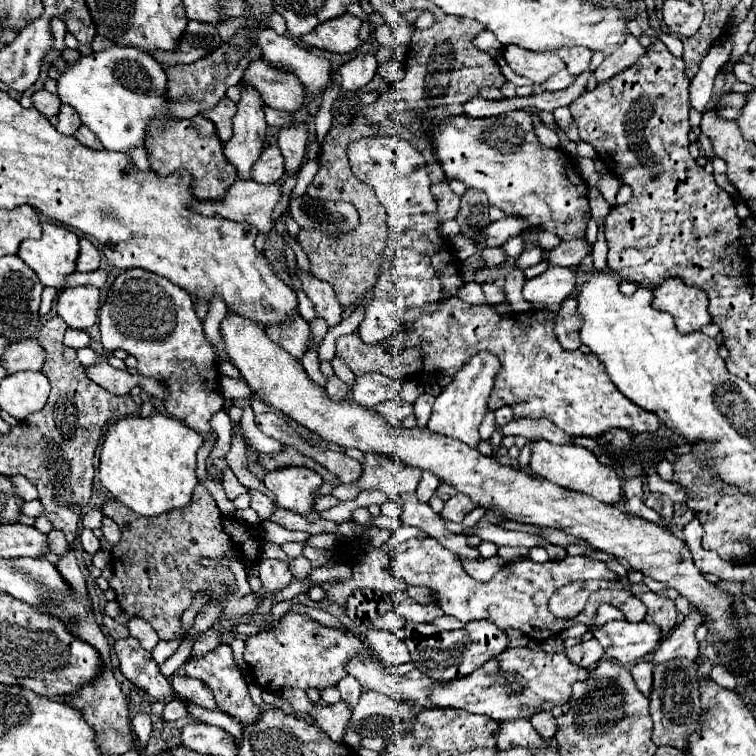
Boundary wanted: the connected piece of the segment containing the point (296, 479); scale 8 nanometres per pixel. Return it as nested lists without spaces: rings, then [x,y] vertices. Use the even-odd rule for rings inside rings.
[[[290,466],[268,472],[264,484],[276,496],[278,508],[306,516],[314,510],[316,490],[324,484],[324,478],[310,468]]]

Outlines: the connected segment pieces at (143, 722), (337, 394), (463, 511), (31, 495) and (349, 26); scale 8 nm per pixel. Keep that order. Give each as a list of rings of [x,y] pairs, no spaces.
[[[136,714],[132,718],[132,728],[140,740],[140,752],[146,748],[146,742],[154,730],[154,722],[152,722],[152,716],[150,714]]]
[[[336,374],[330,376],[330,378],[326,378],[326,392],[328,392],[328,396],[332,400],[344,400],[346,394],[348,394],[348,390],[350,390],[348,384],[342,382]]]
[[[456,494],[456,496],[452,496],[452,498],[446,502],[446,506],[444,506],[444,510],[440,512],[440,516],[446,518],[446,520],[452,520],[452,522],[462,522],[462,518],[464,518],[468,512],[472,512],[474,508],[476,508],[476,504],[474,504],[468,496]]]
[[[22,475],[10,477],[12,483],[16,488],[16,494],[20,496],[25,502],[32,501],[39,497],[36,487]]]
[[[344,14],[340,18],[332,18],[316,26],[310,34],[302,36],[302,42],[338,54],[352,52],[362,44],[358,38],[360,26],[362,26],[360,18],[352,14]]]

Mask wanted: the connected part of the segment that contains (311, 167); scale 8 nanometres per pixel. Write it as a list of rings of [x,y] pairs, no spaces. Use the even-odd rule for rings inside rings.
[[[314,158],[314,160],[306,160],[304,164],[302,164],[302,168],[300,168],[300,172],[298,172],[298,184],[294,186],[294,190],[292,190],[292,194],[290,194],[290,200],[294,200],[294,198],[298,198],[298,196],[302,196],[304,192],[306,192],[306,186],[314,180],[314,176],[316,176],[316,172],[318,172],[318,158]]]

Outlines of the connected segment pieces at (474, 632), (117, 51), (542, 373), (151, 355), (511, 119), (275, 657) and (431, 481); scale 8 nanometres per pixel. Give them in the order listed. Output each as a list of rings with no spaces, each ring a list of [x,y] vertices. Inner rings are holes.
[[[472,620],[464,628],[450,630],[450,632],[436,630],[432,624],[406,622],[404,642],[412,654],[412,662],[424,676],[430,676],[434,680],[454,680],[454,678],[466,676],[468,672],[474,672],[490,658],[496,658],[504,648],[508,648],[510,640],[508,640],[508,634],[500,630],[494,622]]]
[[[114,46],[92,56],[82,56],[74,66],[68,64],[58,80],[58,96],[78,112],[82,124],[100,138],[106,150],[128,152],[144,146],[144,140],[150,138],[148,128],[152,120],[178,120],[168,112],[170,98],[166,86],[164,66],[150,54],[138,48]]]
[[[410,248],[396,250],[390,270],[392,270],[392,280],[394,280],[394,284],[396,284],[396,286],[400,288],[400,292],[404,294],[405,304],[408,304],[408,312],[398,314],[398,324],[401,325],[400,332],[396,332],[396,336],[392,336],[392,340],[384,340],[384,344],[368,346],[368,344],[364,344],[364,342],[360,340],[358,334],[348,334],[348,336],[338,338],[338,342],[336,342],[336,354],[350,366],[350,370],[352,370],[356,376],[366,374],[366,372],[380,372],[380,374],[384,374],[384,376],[390,376],[390,378],[402,380],[402,382],[404,382],[408,376],[410,376],[410,378],[418,378],[416,374],[430,376],[430,374],[434,374],[434,372],[444,372],[444,374],[452,376],[452,374],[456,372],[456,368],[460,368],[460,364],[464,364],[464,360],[468,360],[468,356],[472,356],[472,354],[478,352],[478,350],[490,350],[492,354],[496,354],[496,356],[500,358],[500,364],[502,364],[498,376],[496,376],[494,392],[492,392],[490,402],[488,402],[488,408],[490,408],[490,410],[496,410],[496,408],[508,404],[508,406],[514,408],[514,416],[516,416],[516,418],[520,418],[520,416],[526,416],[526,418],[548,418],[552,424],[556,424],[556,426],[558,426],[560,430],[564,430],[566,434],[570,434],[570,436],[586,436],[586,438],[602,436],[602,434],[608,432],[610,428],[622,428],[622,430],[634,432],[634,434],[640,434],[640,432],[656,432],[656,430],[660,428],[660,420],[658,420],[658,416],[656,416],[654,412],[642,410],[640,406],[636,406],[632,400],[628,400],[628,398],[612,384],[610,376],[606,374],[604,364],[600,364],[600,360],[598,360],[594,354],[586,354],[586,352],[580,352],[580,350],[574,350],[574,352],[572,352],[572,350],[564,350],[564,348],[560,346],[560,342],[558,342],[558,338],[556,338],[556,334],[554,334],[556,312],[552,312],[552,310],[530,310],[530,312],[524,312],[524,314],[518,314],[518,316],[516,316],[516,314],[504,314],[504,316],[500,316],[500,314],[494,312],[494,308],[492,308],[490,304],[468,304],[468,302],[462,302],[462,300],[456,298],[456,296],[448,296],[448,298],[446,298],[446,304],[436,306],[436,302],[438,302],[438,298],[440,298],[440,282],[438,282],[438,278],[436,278],[436,270],[430,266],[430,260],[428,260],[422,252],[416,252],[416,250],[410,250]]]
[[[124,270],[112,284],[100,312],[102,344],[108,352],[122,348],[138,358],[142,376],[158,378],[166,384],[166,412],[196,432],[210,432],[210,416],[224,406],[218,388],[216,350],[204,336],[188,292],[170,280],[148,270]]]
[[[512,110],[508,114],[490,116],[490,118],[468,118],[464,114],[458,114],[430,124],[420,120],[416,112],[410,112],[410,114],[412,114],[412,122],[404,128],[406,130],[424,128],[424,134],[434,146],[434,156],[438,158],[448,180],[460,180],[468,188],[476,188],[484,192],[492,206],[504,210],[506,214],[524,216],[528,228],[542,226],[546,232],[552,232],[562,240],[584,238],[586,220],[590,218],[588,186],[584,180],[580,186],[580,174],[568,154],[564,154],[562,150],[550,150],[538,142],[530,112]]]
[[[288,612],[274,630],[264,630],[246,640],[244,660],[252,668],[252,674],[262,690],[282,692],[284,688],[314,688],[318,692],[336,686],[344,676],[348,676],[346,664],[350,660],[372,660],[370,650],[364,648],[362,640],[354,634],[342,630],[326,628],[312,620],[308,614]]]
[[[422,472],[422,480],[420,480],[418,490],[416,490],[418,500],[428,502],[430,496],[434,494],[434,490],[438,488],[438,484],[440,484],[440,480],[436,480],[436,476],[432,476],[432,474],[428,474],[428,472]]]

